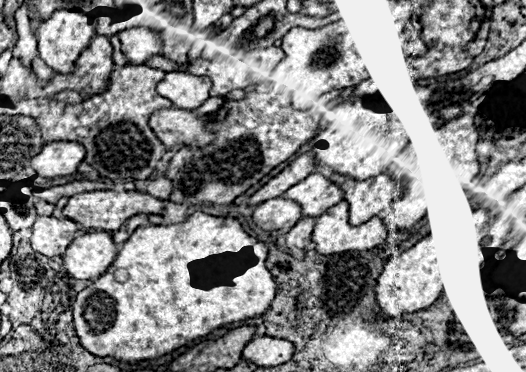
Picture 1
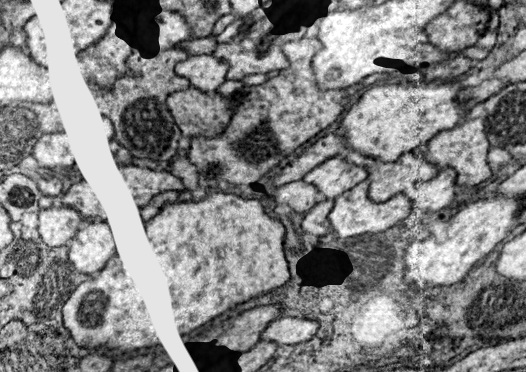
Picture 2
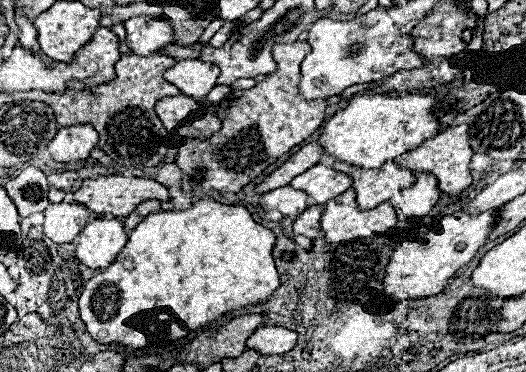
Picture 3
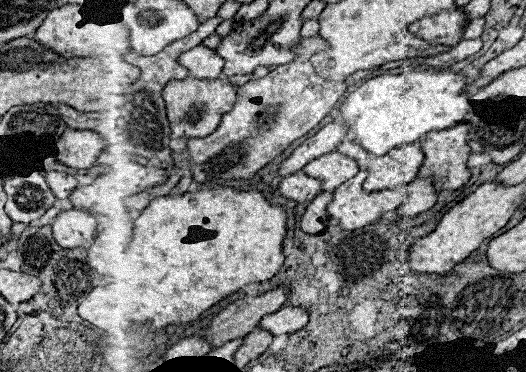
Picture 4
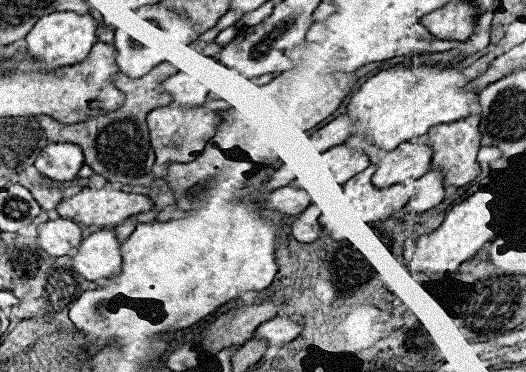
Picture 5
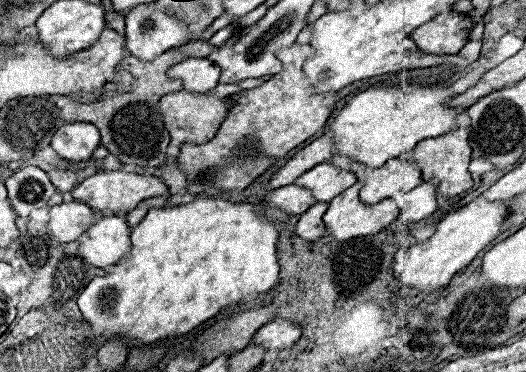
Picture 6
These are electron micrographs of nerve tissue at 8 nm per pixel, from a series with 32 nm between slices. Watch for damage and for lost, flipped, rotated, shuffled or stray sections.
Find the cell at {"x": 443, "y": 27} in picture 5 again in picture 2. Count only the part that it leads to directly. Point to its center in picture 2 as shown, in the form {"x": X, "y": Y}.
{"x": 463, "y": 24}

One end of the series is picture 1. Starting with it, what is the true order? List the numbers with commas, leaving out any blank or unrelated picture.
1, 3, 2, 6, 5, 4

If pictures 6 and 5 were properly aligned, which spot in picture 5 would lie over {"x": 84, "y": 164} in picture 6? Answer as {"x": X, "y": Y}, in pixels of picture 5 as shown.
{"x": 68, "y": 184}

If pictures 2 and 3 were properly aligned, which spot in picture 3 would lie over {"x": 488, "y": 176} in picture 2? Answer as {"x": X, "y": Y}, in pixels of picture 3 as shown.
{"x": 470, "y": 185}

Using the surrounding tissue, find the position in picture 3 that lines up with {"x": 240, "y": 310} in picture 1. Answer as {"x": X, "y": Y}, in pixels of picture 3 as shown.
{"x": 243, "y": 300}

